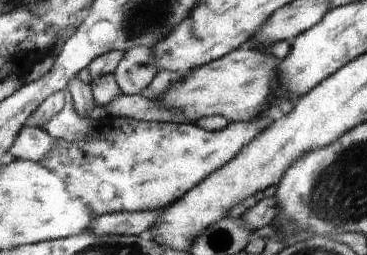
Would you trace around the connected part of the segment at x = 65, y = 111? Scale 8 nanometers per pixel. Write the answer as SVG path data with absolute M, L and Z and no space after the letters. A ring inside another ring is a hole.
M63 89L65 105L63 109L42 123L42 127L55 140L79 141L94 128L97 121L81 117L74 108L69 89Z

